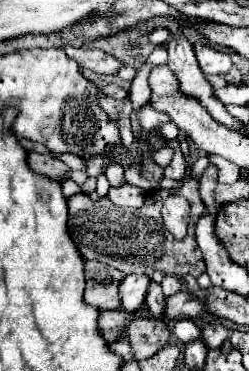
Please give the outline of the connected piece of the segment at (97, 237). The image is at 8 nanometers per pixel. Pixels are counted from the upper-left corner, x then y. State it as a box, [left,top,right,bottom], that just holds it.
[67,181,205,279]

